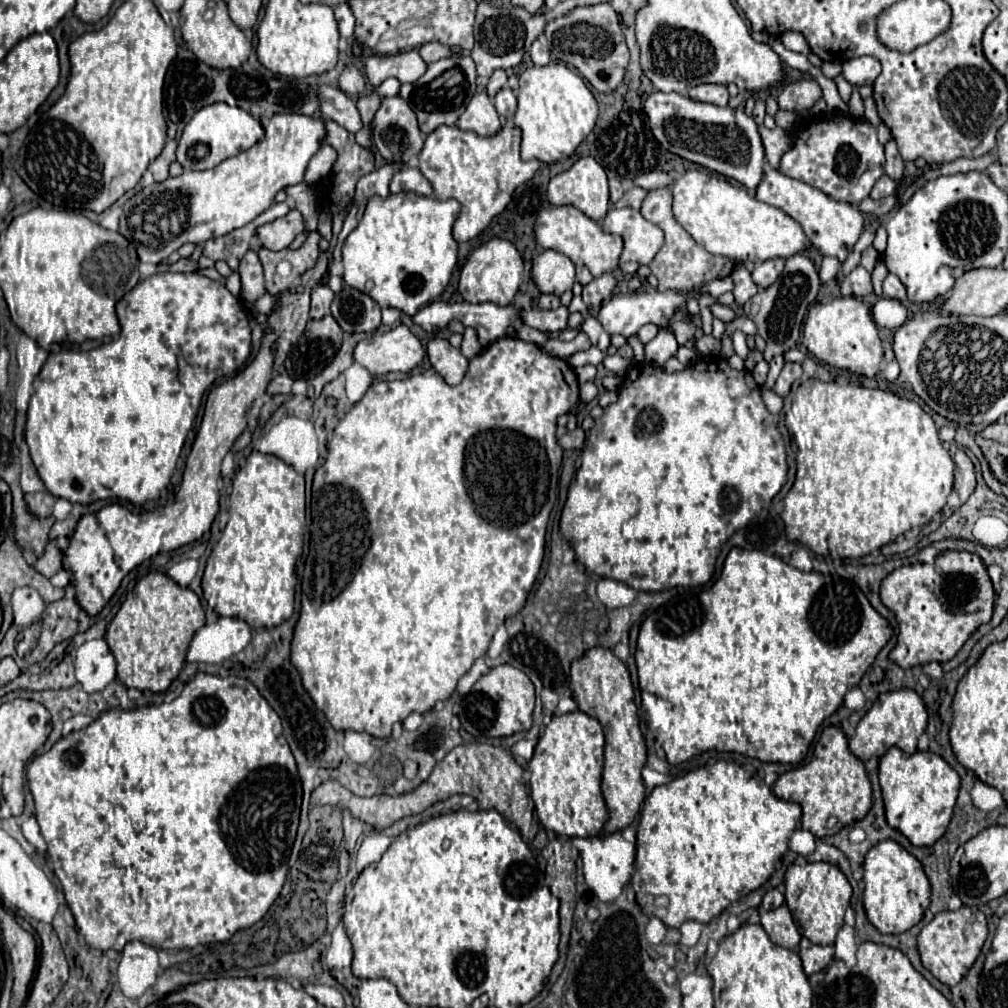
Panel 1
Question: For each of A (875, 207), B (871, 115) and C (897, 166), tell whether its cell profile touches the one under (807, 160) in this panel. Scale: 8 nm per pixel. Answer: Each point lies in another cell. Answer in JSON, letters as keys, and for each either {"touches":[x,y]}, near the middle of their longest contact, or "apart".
{"A":{"touches":[861,200]},"B":{"touches":[869,122]},"C":{"touches":[884,159]}}

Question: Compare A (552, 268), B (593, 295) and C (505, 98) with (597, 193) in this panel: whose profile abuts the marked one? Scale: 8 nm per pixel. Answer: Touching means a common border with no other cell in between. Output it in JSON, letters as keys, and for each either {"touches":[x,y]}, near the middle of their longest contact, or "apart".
{"A":"apart","B":"apart","C":"apart"}

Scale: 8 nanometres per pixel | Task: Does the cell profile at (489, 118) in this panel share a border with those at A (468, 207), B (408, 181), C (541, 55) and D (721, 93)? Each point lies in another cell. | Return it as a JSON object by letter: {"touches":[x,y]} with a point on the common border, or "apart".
{"A":{"touches":[478,133]},"B":"apart","C":"apart","D":"apart"}

